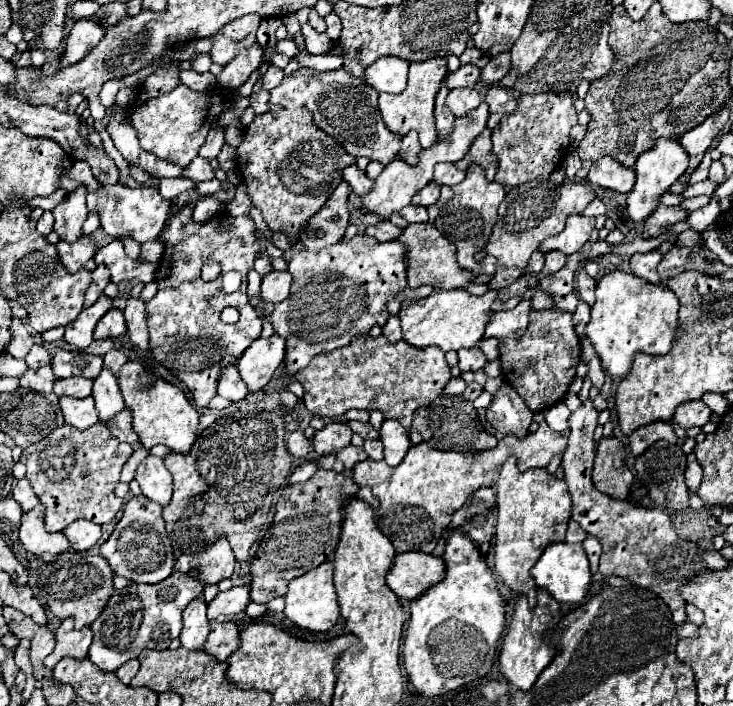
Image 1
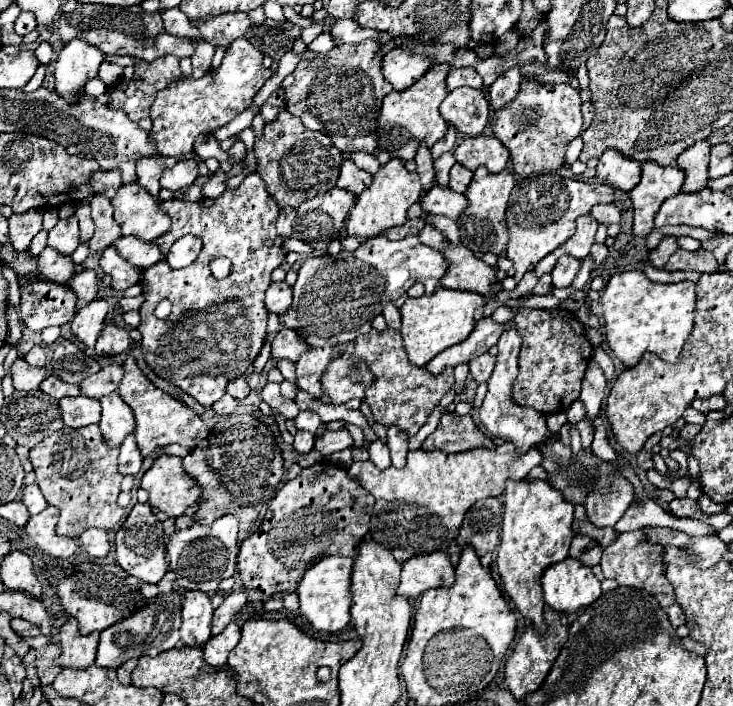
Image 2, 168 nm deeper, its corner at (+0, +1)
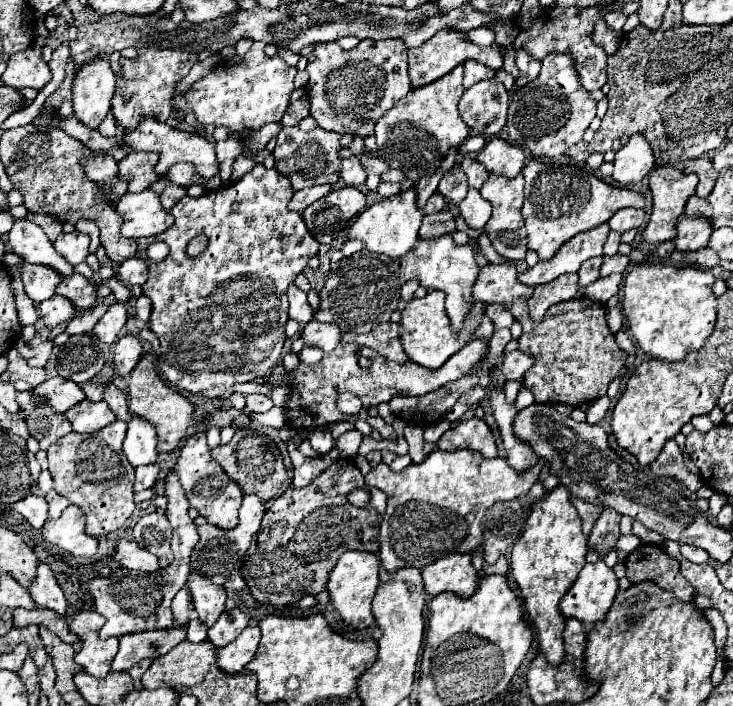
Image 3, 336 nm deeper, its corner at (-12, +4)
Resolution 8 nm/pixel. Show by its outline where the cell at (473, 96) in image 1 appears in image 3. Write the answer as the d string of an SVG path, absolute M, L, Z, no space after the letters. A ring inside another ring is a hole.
M492 78L468 88L460 98L458 110L472 132L490 138L506 126L508 102L508 90Z

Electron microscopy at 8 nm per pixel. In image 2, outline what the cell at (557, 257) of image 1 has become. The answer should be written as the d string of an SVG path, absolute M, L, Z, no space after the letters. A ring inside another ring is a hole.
M564 255L564 259L560 259L560 263L556 263L556 267L550 271L552 285L554 287L568 287L572 283L572 279L576 277L578 269L580 269L580 261Z

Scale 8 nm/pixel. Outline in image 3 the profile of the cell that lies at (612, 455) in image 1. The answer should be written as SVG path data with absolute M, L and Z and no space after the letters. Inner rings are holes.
M606 508L588 536L588 546L596 550L600 558L604 558L606 552L616 548L618 538L620 538L620 514L616 510Z

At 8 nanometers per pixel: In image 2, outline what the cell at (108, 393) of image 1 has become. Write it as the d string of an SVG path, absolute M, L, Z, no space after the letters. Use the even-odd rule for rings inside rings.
M116 391L112 395L104 395L100 403L102 403L102 419L98 425L104 435L104 441L108 445L122 445L124 437L132 433L136 425L132 409L120 399Z

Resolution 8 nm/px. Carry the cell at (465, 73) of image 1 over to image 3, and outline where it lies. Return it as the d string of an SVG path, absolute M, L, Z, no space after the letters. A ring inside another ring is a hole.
M466 60L464 62L464 88L470 88L480 80L490 80L490 78L494 78L494 74L496 72L492 68L488 68L476 60Z

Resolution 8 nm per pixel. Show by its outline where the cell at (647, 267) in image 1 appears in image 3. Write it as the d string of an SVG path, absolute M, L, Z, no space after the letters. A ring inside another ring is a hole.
M680 216L678 220L678 236L674 240L676 248L682 252L700 250L708 246L710 234L714 232L712 222L700 216Z

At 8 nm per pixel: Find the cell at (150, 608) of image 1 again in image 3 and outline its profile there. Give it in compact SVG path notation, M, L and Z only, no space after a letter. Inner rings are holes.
M170 628L170 630L152 630L152 632L136 632L120 638L120 650L112 662L112 670L128 672L136 662L144 658L160 658L168 654L176 644L186 640L186 628Z

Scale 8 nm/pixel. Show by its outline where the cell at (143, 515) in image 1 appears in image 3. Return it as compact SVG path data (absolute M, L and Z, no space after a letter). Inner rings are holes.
M160 510L144 514L134 526L134 540L148 552L156 554L162 568L166 568L174 560L170 550L170 536L172 536L172 530L170 530L168 518Z

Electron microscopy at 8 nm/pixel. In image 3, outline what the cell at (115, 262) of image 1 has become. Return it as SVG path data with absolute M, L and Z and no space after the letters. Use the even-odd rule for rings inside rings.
M130 258L118 266L118 280L132 288L136 284L144 284L148 280L148 262L140 258Z

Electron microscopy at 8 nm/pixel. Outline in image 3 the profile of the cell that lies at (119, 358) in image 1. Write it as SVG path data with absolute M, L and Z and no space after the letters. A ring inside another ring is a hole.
M88 382L82 386L84 394L86 394L86 400L90 402L98 402L102 400L102 392L104 392L104 386L102 384L96 384L96 382Z

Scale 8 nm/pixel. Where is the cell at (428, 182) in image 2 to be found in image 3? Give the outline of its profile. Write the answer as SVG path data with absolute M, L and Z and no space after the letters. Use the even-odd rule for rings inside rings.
M452 168L440 182L438 186L438 194L442 194L448 202L452 204L460 204L460 200L464 200L464 196L468 194L468 182L466 176L460 168Z

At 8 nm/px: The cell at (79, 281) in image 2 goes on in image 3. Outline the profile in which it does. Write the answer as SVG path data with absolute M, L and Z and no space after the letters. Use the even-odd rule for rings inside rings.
M74 274L72 278L64 278L56 286L56 292L54 294L72 300L72 304L78 310L88 310L88 308L92 308L98 302L96 288L98 286L94 282L90 282L90 280L86 280L82 274Z

